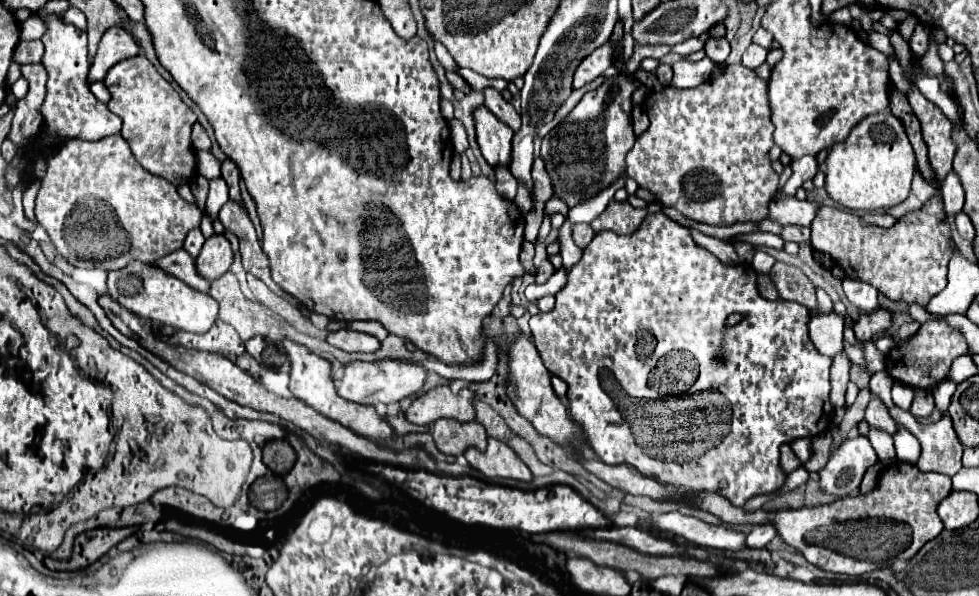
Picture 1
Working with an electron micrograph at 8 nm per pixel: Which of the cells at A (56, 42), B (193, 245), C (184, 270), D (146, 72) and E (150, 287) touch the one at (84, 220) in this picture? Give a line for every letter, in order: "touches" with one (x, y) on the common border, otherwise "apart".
A: touches (81, 139)
B: touches (186, 236)
C: touches (166, 254)
D: touches (142, 165)
E: touches (129, 263)

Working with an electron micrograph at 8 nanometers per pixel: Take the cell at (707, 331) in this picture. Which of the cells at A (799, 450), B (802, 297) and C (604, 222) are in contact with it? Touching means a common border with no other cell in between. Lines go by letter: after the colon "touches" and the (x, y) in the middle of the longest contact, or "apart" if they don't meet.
A: touches (800, 438)
B: touches (797, 303)
C: touches (623, 234)

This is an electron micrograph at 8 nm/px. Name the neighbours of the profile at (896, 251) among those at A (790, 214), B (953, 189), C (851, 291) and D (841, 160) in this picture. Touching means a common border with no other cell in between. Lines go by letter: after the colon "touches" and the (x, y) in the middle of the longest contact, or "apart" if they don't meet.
A: touches (814, 216)
B: touches (943, 204)
C: touches (864, 281)
D: touches (844, 208)

